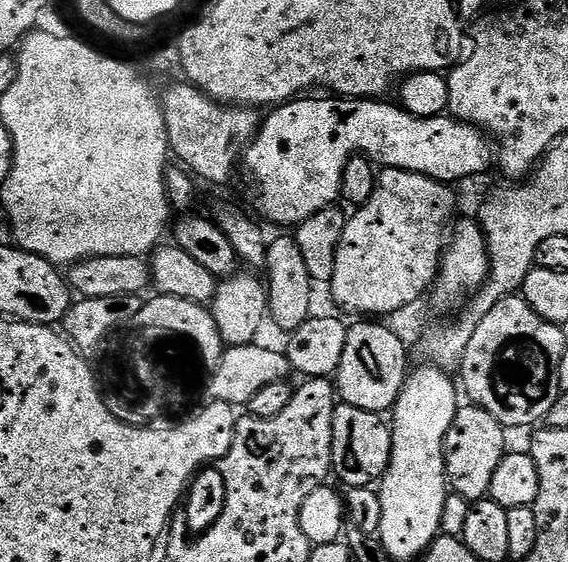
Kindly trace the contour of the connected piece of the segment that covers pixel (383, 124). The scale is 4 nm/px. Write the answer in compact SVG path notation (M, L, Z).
M297 97L271 108L244 149L242 167L248 170L252 187L256 190L255 214L265 224L277 223L280 227L295 229L302 221L314 217L314 213L333 206L340 199L342 173L355 155L363 155L381 168L413 171L449 185L457 185L463 179L472 179L494 167L493 140L480 128L453 119L447 113L424 119L420 115L411 115L395 102L347 97L308 98L312 97Z

